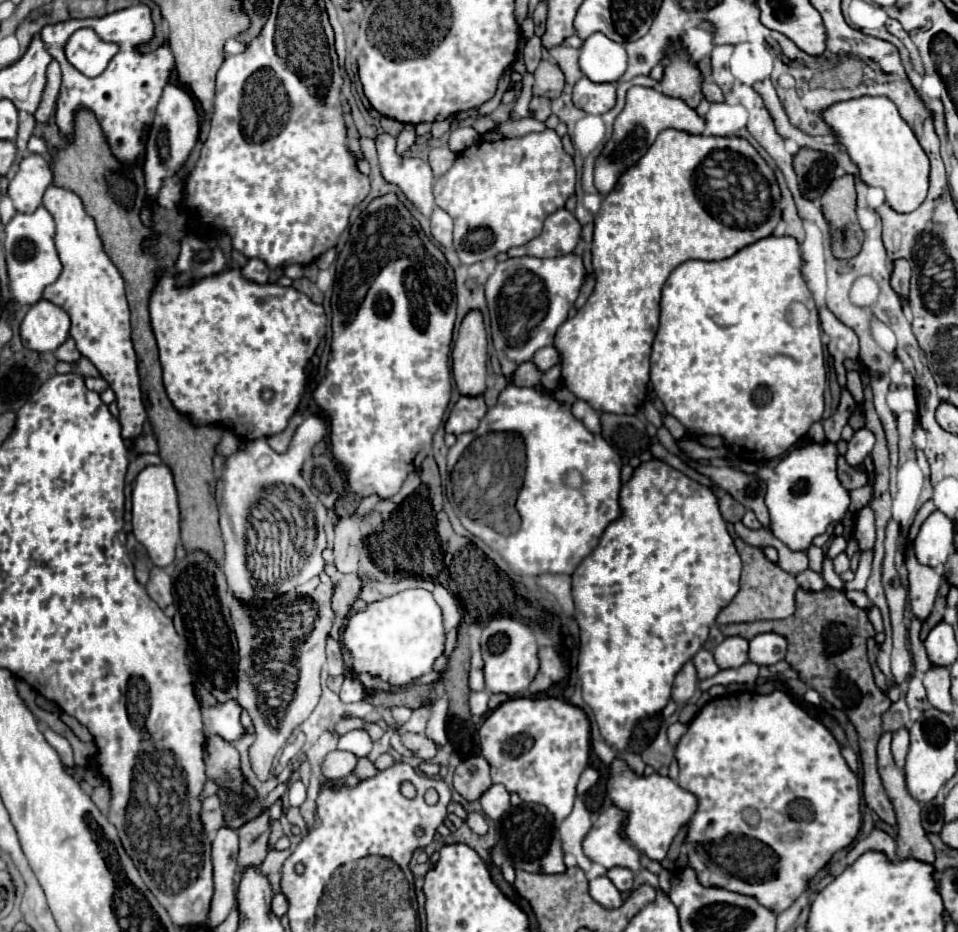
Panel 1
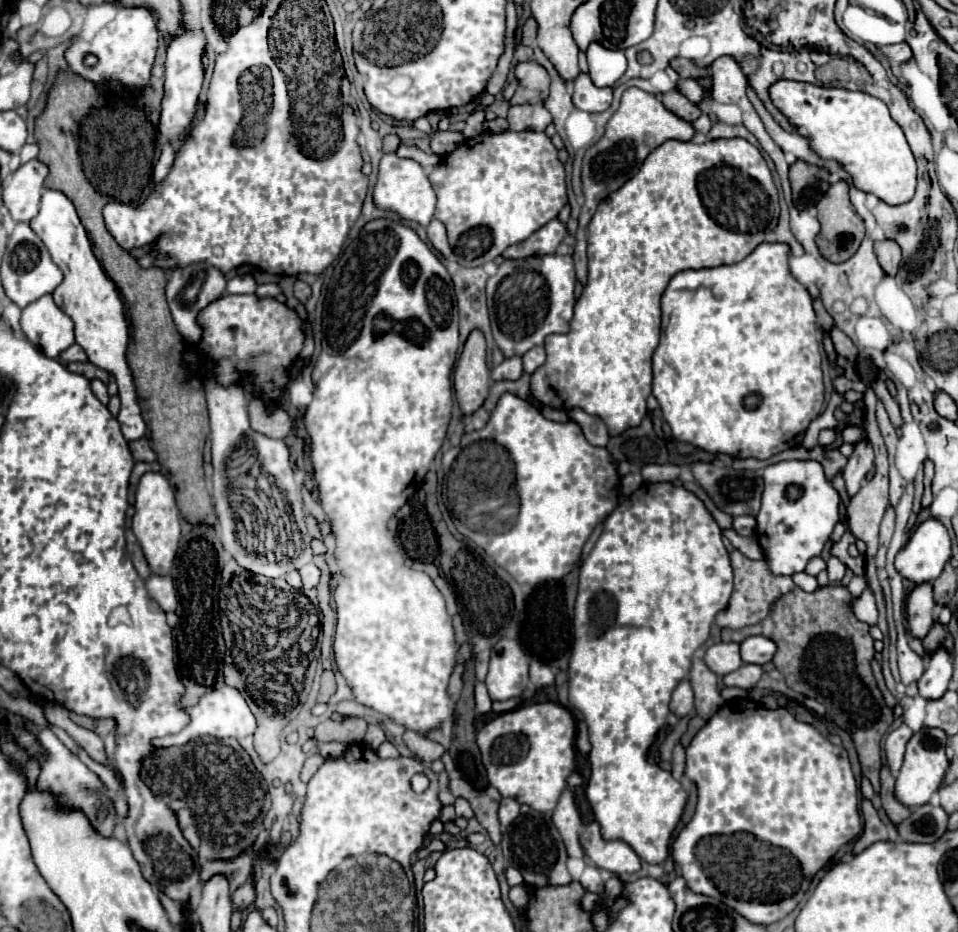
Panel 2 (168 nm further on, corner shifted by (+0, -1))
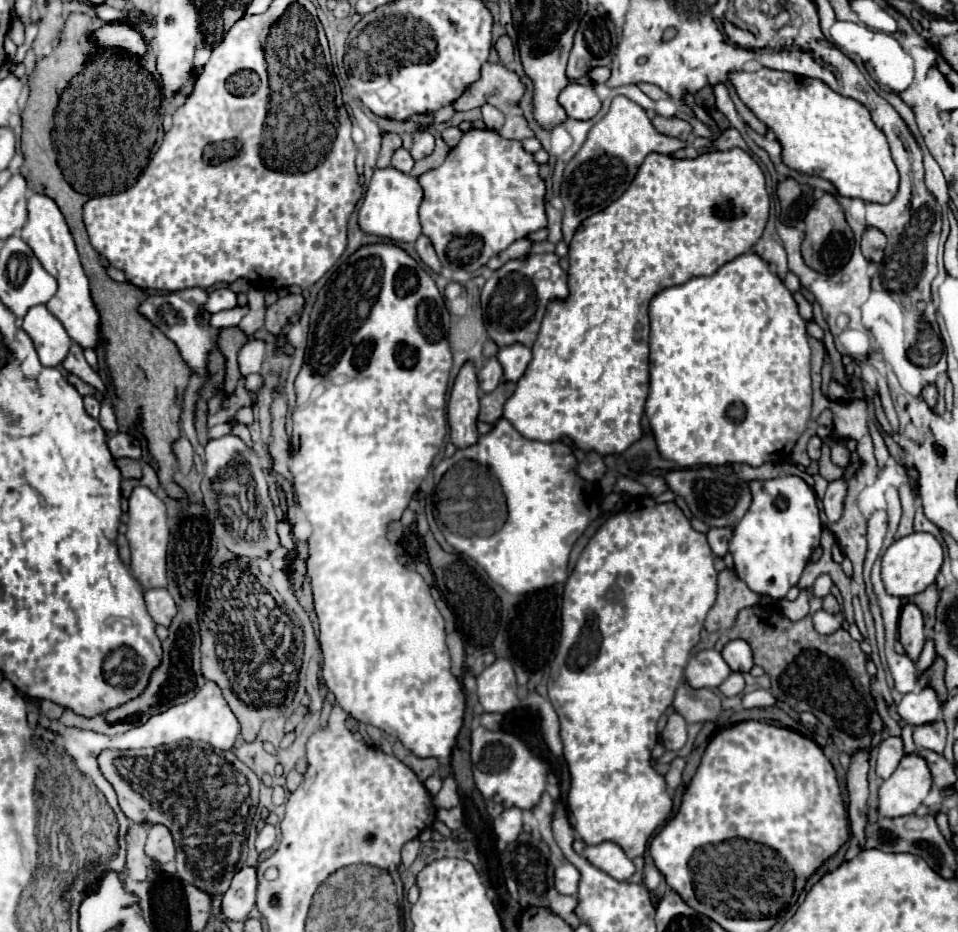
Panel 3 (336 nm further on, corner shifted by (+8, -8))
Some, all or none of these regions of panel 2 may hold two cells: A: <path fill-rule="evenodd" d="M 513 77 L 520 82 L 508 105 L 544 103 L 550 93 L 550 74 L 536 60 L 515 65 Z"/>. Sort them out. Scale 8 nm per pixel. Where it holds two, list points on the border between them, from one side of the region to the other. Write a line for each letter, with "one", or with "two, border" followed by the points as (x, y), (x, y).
A: one

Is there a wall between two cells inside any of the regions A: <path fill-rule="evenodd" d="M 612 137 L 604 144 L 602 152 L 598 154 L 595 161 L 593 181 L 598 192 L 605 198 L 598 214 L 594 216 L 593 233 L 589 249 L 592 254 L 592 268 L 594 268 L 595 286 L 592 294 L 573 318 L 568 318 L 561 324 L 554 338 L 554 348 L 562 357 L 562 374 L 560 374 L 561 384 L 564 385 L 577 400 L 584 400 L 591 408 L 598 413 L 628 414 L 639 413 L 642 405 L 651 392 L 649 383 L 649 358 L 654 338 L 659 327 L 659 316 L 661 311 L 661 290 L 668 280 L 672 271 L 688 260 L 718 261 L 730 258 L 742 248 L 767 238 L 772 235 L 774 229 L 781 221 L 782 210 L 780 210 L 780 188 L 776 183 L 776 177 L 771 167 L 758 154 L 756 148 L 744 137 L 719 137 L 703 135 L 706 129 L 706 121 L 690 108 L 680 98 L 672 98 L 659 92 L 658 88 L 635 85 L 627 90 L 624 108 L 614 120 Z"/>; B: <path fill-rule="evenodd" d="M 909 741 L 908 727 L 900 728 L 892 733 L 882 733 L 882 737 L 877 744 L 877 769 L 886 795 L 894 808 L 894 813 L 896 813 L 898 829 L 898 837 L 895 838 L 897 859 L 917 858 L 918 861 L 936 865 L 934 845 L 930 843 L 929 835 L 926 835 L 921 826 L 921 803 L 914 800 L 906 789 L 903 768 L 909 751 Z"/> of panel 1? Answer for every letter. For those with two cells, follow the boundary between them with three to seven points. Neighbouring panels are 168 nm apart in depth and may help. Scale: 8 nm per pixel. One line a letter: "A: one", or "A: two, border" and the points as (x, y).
A: two, border (702, 135), (673, 128), (664, 129), (647, 150), (617, 180), (615, 186), (605, 197)
B: two, border (891, 733), (890, 753), (894, 763), (902, 769)

